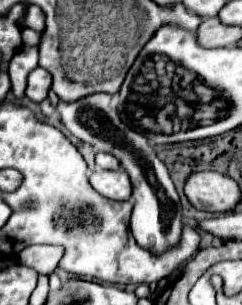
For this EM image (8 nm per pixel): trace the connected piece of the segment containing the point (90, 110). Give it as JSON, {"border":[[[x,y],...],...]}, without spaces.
{"border":[[[94,94],[92,98],[82,98],[82,102],[60,102],[56,110],[60,112],[60,118],[70,134],[84,142],[90,142],[96,150],[114,154],[122,162],[122,168],[128,172],[132,182],[134,210],[130,218],[130,230],[136,242],[156,254],[174,246],[182,232],[182,206],[178,200],[178,192],[170,180],[164,162],[156,156],[154,146],[118,118],[114,96]]]}

